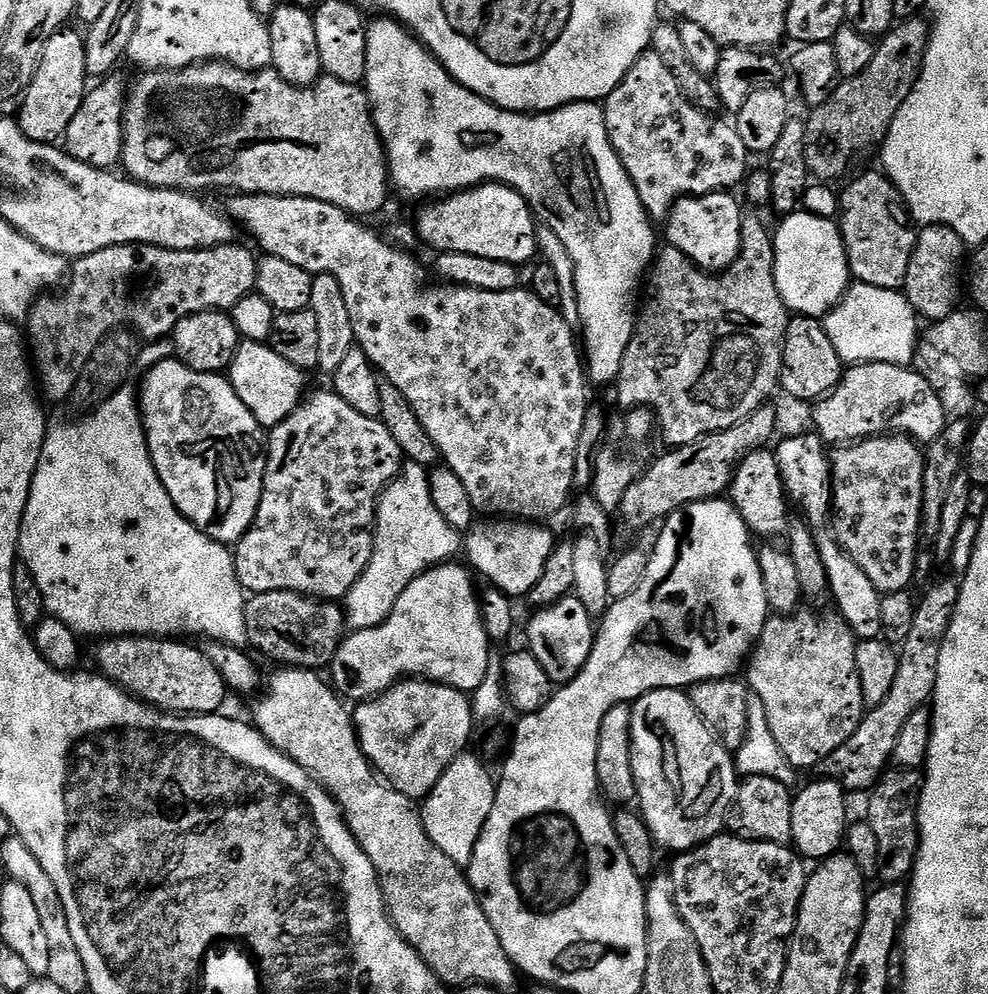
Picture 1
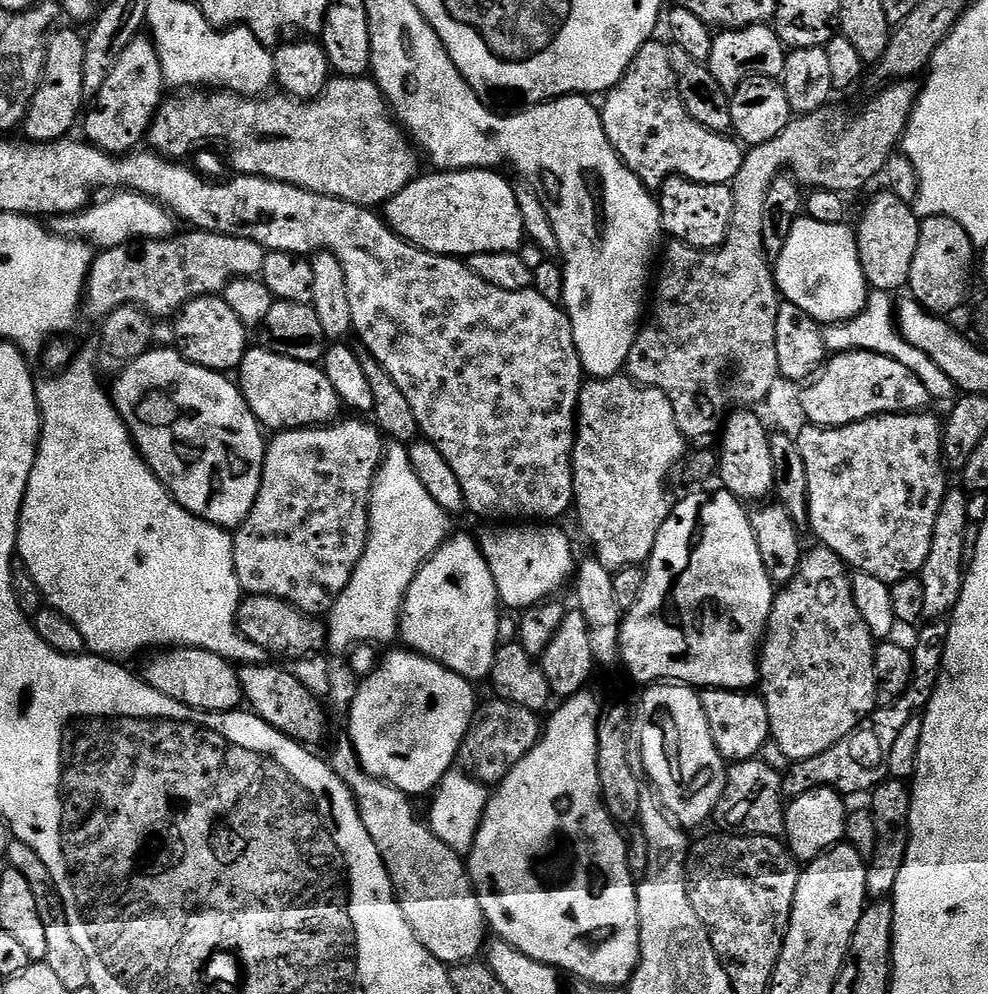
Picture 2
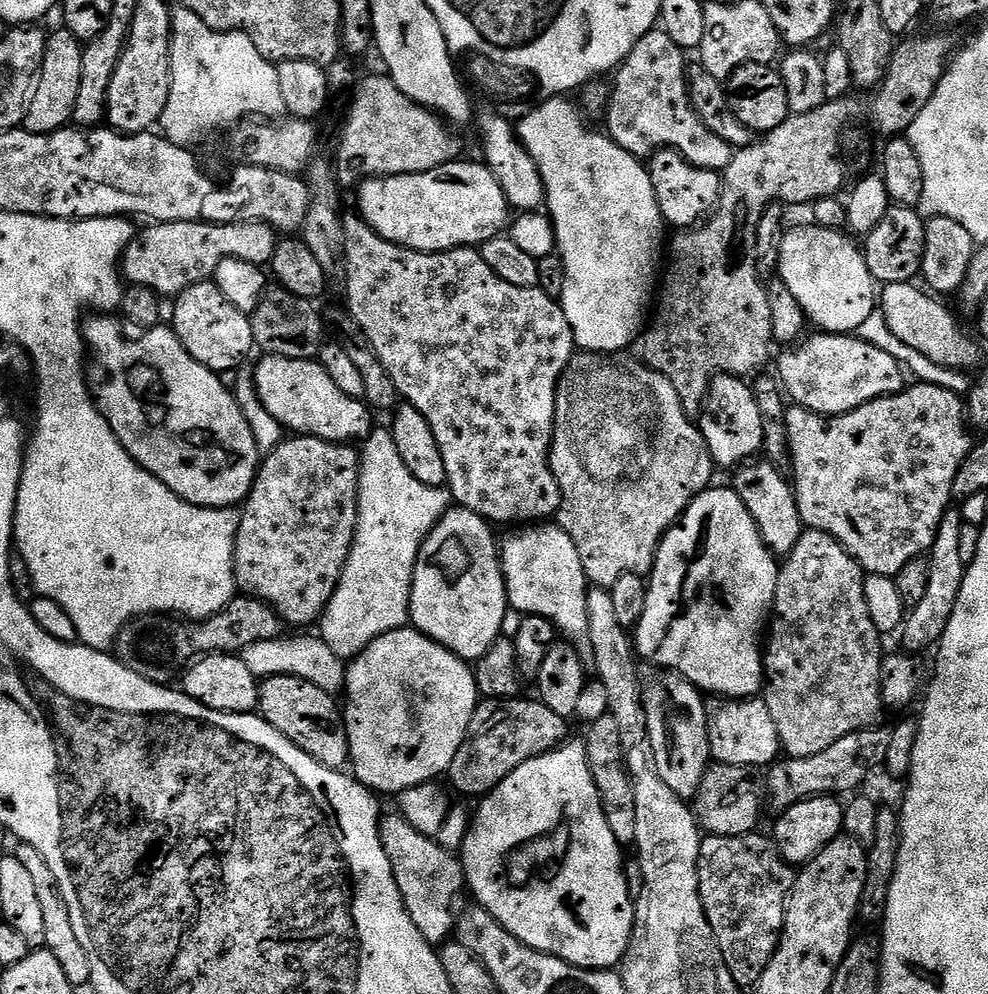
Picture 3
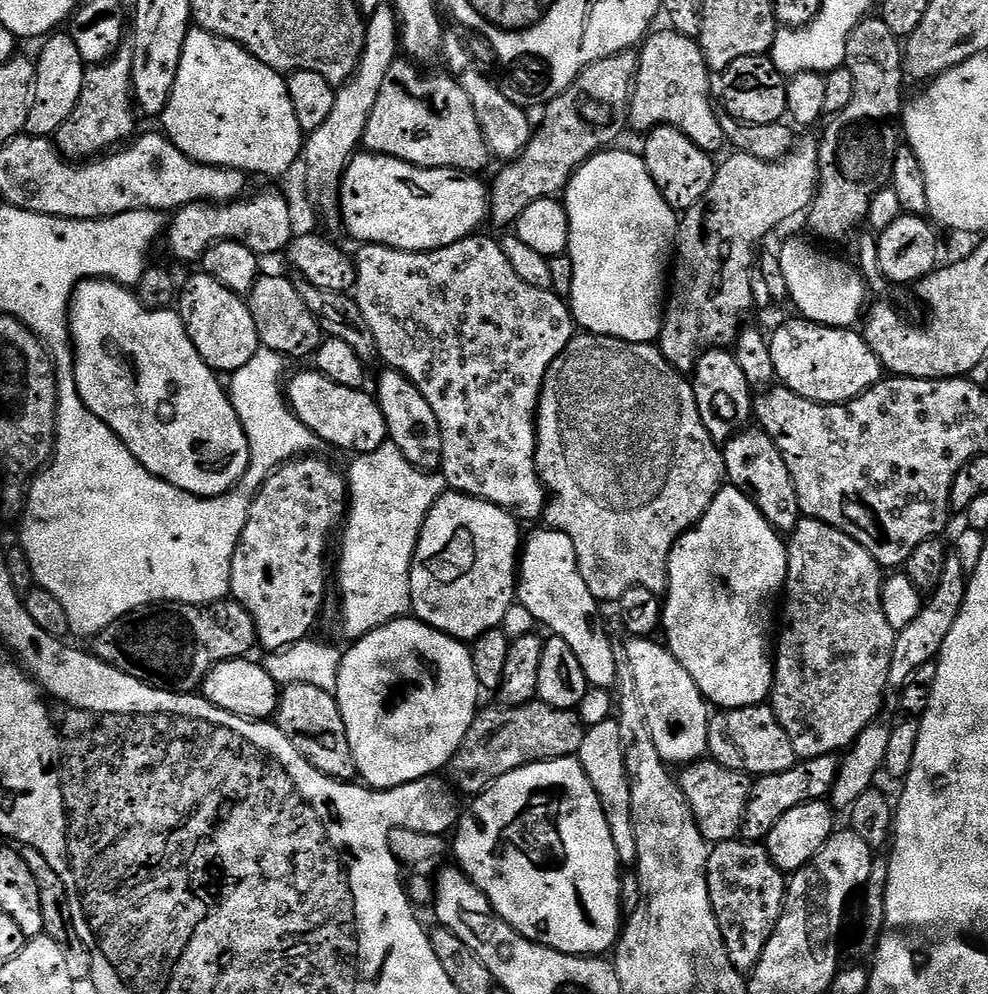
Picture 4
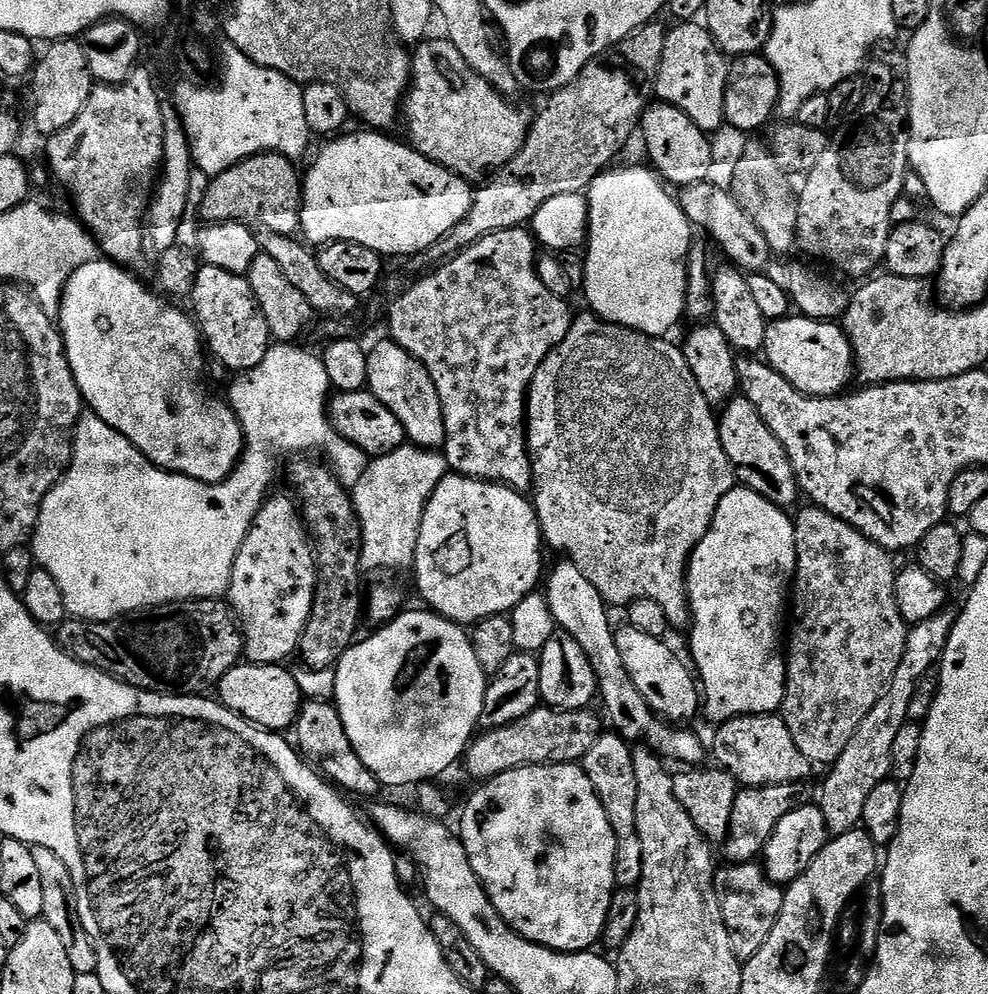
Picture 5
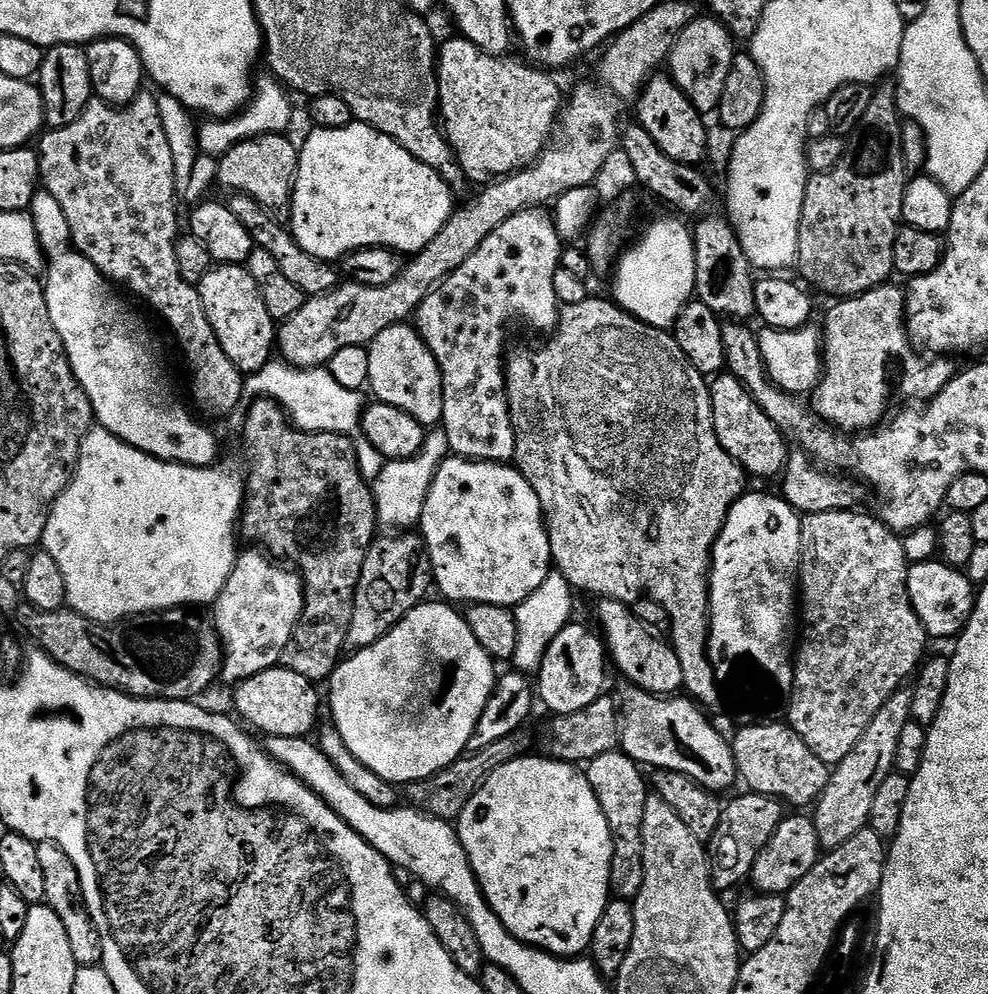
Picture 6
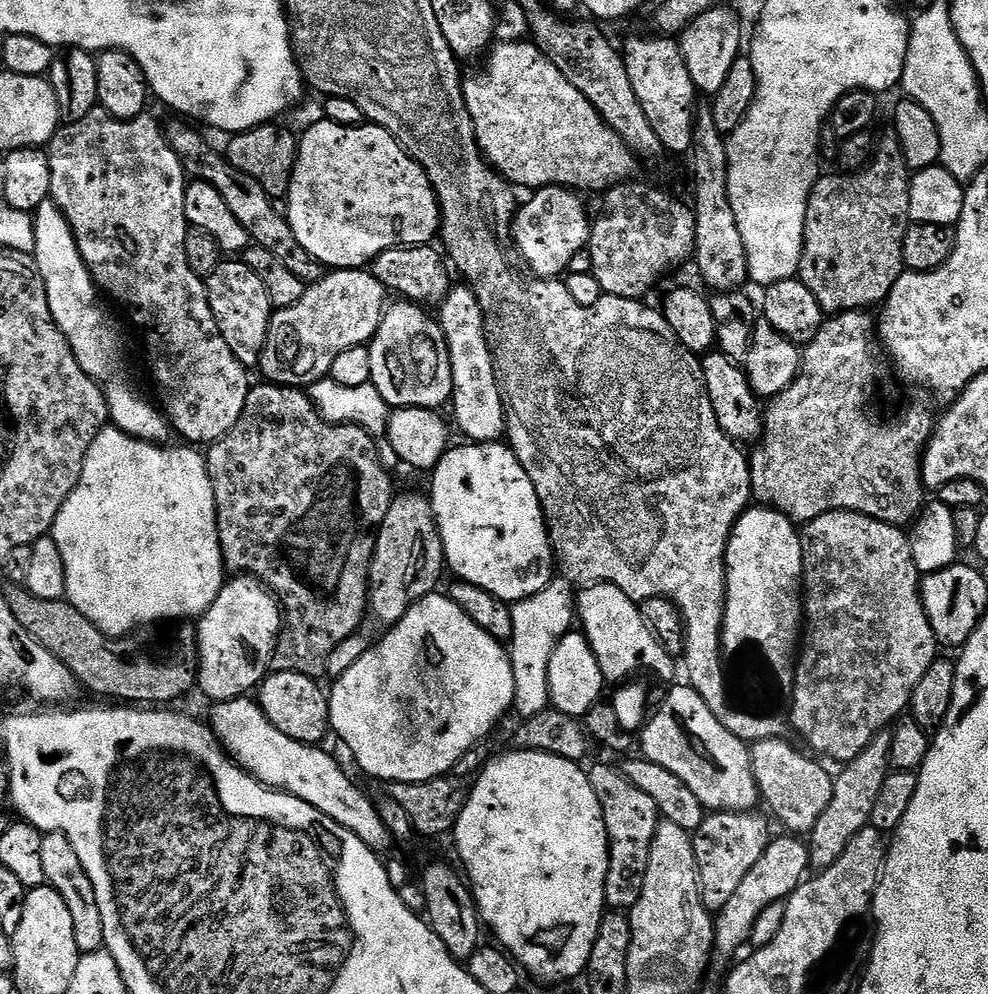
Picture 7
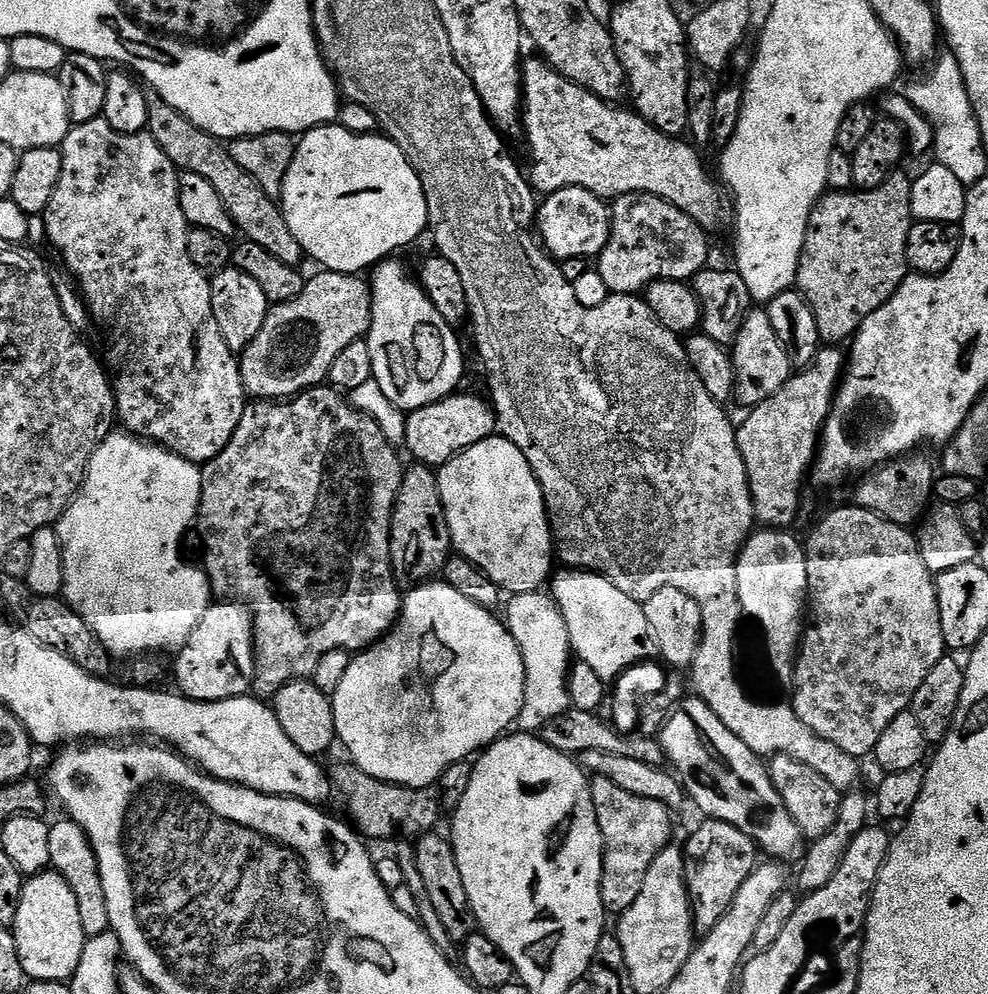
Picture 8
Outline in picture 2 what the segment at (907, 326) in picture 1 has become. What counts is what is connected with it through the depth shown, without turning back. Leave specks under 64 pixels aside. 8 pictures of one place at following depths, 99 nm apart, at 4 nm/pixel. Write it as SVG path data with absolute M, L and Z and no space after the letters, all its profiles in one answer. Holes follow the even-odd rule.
M873 291L868 297L866 306L854 318L843 320L840 324L827 325L824 328L824 344L829 353L873 352L889 356L902 362L902 366L906 366L906 370L910 370L919 378L922 386L926 386L929 397L933 401L948 399L951 401L958 392L956 384L950 378L946 378L946 374L942 374L942 370L938 370L936 363L926 354L922 354L922 350L914 350L914 346L910 346L904 341L896 323L894 300L893 304L892 300L893 297L887 292Z

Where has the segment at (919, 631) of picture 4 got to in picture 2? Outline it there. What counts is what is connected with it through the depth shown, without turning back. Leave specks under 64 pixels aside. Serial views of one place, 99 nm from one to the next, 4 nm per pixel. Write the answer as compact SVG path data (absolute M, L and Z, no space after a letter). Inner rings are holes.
M950 490L942 498L942 506L938 510L938 519L934 522L934 538L930 538L930 554L926 554L926 562L918 574L922 586L924 587L925 611L924 620L936 622L941 618L947 617L956 609L958 598L962 594L964 577L966 575L966 566L962 562L962 549L966 542L966 526L969 524L967 518L967 502L969 493L964 490Z

